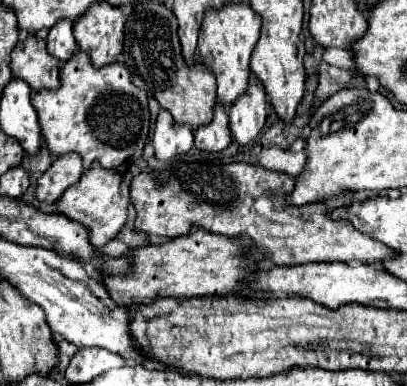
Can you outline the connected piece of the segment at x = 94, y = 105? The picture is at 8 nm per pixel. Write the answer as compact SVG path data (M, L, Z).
M81 50L75 52L61 68L61 86L57 90L37 90L33 96L33 106L37 110L39 128L49 152L53 156L77 152L83 158L85 170L89 170L95 160L103 168L117 168L125 160L139 158L143 154L143 146L149 136L147 92L131 82L131 72L119 62L95 68L87 54L83 54Z

